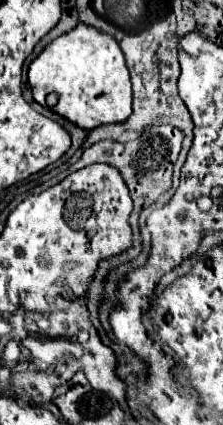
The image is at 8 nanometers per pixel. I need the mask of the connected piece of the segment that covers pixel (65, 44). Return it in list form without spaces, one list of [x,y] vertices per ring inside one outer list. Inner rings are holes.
[[[83,21],[39,53],[29,67],[29,85],[41,105],[49,93],[57,93],[59,101],[51,109],[87,131],[103,123],[121,123],[131,115],[131,81],[123,51],[111,35]]]

